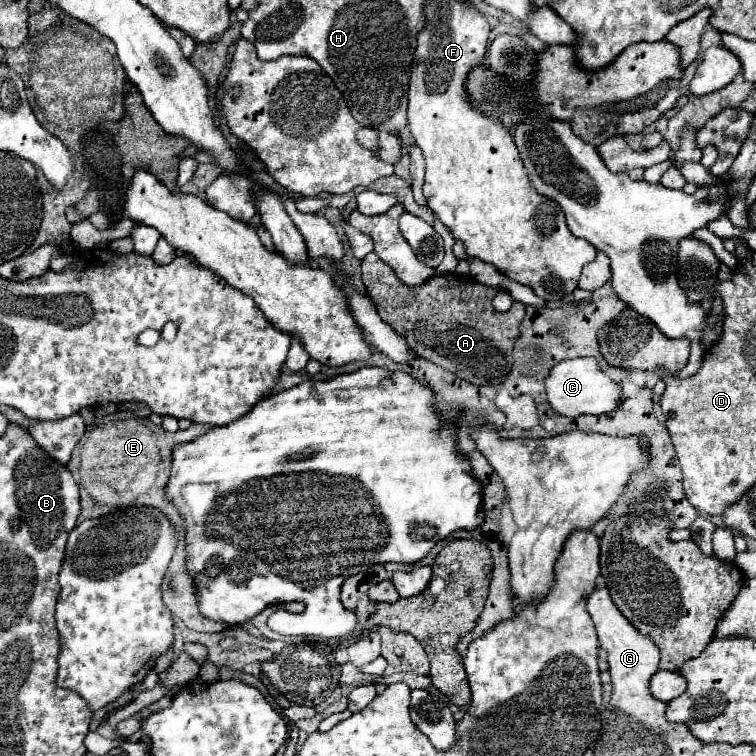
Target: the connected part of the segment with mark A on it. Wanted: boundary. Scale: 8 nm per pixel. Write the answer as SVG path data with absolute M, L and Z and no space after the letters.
M375 253L363 259L363 283L383 321L397 329L419 357L475 385L495 385L507 377L511 369L509 353L519 339L519 327L525 319L521 301L513 301L505 313L495 311L493 299L499 289L477 283L471 277L463 279L457 273L435 275L423 285L409 287Z

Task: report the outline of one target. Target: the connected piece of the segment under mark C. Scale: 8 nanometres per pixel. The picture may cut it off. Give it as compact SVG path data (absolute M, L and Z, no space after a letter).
M581 357L581 359L565 359L561 363L557 363L547 381L547 401L551 403L551 407L567 417L577 417L577 415L603 415L603 413L611 413L619 407L621 399L623 399L623 389L619 383L615 383L613 379L609 379L597 365L597 361L593 357Z

